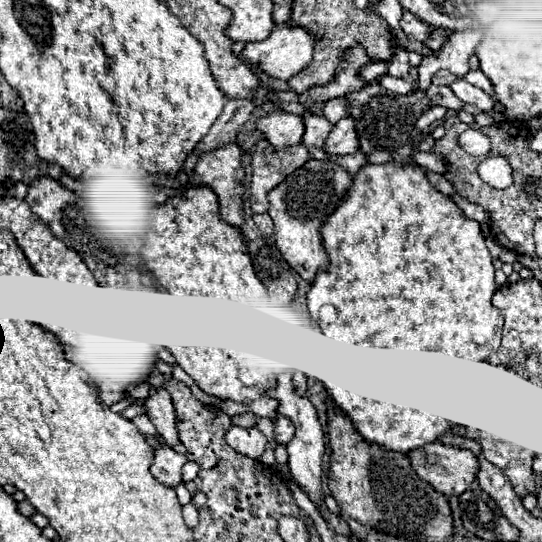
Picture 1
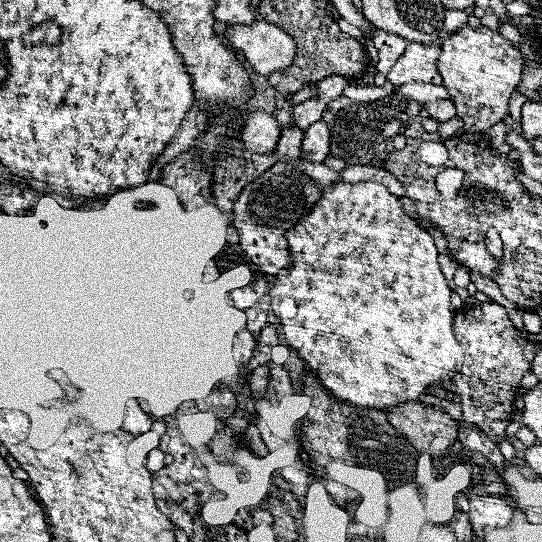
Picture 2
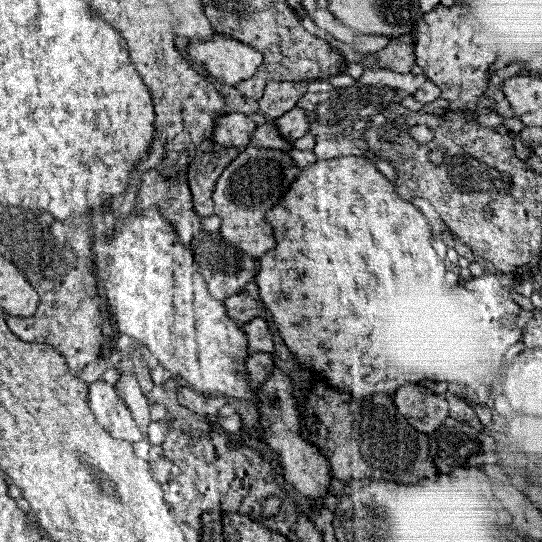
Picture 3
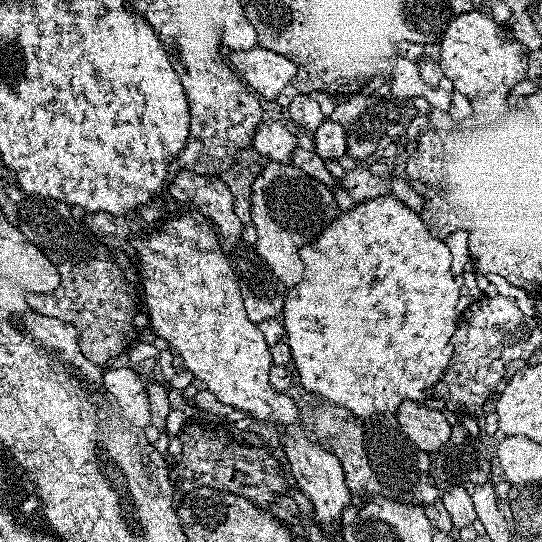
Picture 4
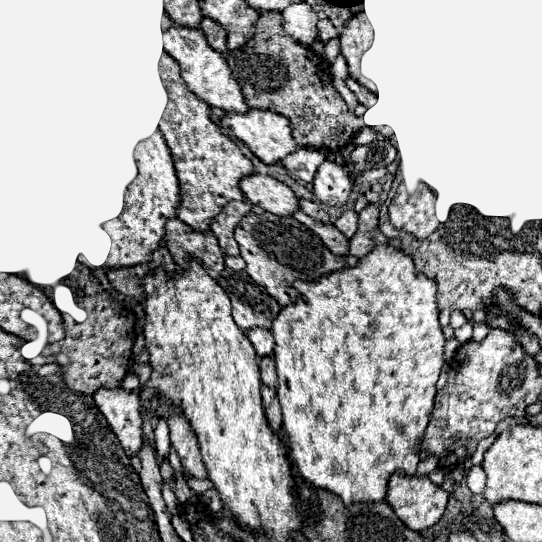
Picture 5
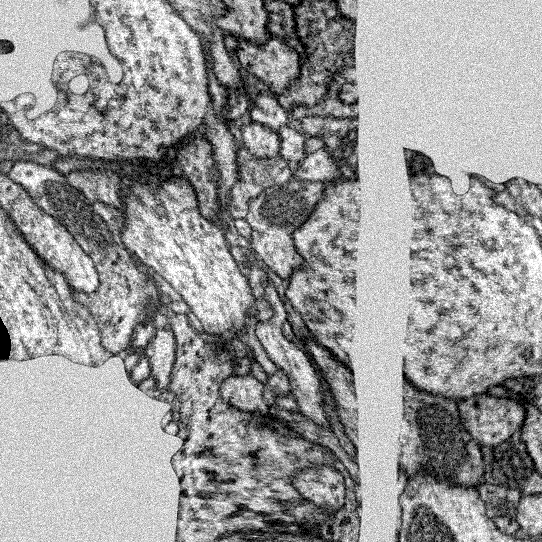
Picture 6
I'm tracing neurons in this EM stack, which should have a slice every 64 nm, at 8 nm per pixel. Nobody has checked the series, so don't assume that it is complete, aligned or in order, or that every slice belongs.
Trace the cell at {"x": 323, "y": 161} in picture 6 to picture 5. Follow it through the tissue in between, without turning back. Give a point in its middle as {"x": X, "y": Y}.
{"x": 333, "y": 186}

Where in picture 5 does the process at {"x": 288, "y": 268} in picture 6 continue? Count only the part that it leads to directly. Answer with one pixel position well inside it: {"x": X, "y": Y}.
{"x": 281, "y": 247}

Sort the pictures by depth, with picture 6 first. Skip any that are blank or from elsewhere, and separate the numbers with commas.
6, 1, 2, 3, 4, 5

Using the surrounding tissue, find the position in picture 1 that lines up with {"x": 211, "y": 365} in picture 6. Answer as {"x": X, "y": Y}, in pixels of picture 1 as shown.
{"x": 211, "y": 419}

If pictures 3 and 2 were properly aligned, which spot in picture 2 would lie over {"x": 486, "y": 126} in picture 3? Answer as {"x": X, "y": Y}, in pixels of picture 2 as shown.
{"x": 497, "y": 148}

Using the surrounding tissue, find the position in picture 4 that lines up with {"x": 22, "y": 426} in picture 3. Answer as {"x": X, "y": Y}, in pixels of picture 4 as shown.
{"x": 37, "y": 409}

